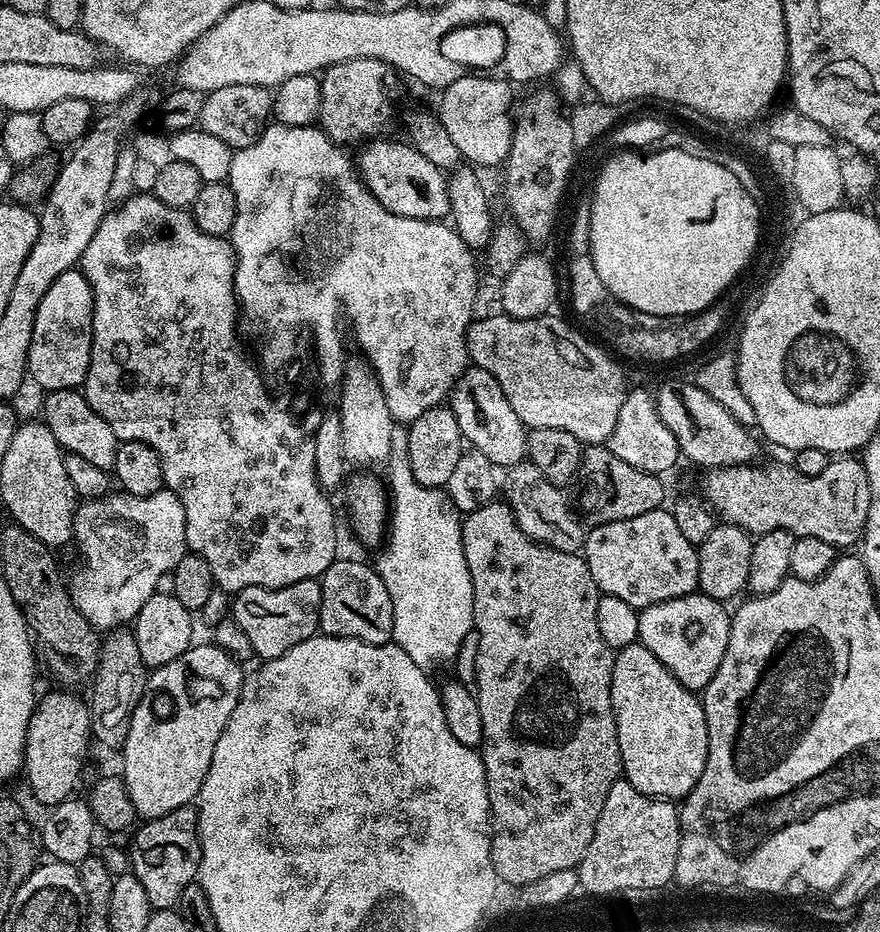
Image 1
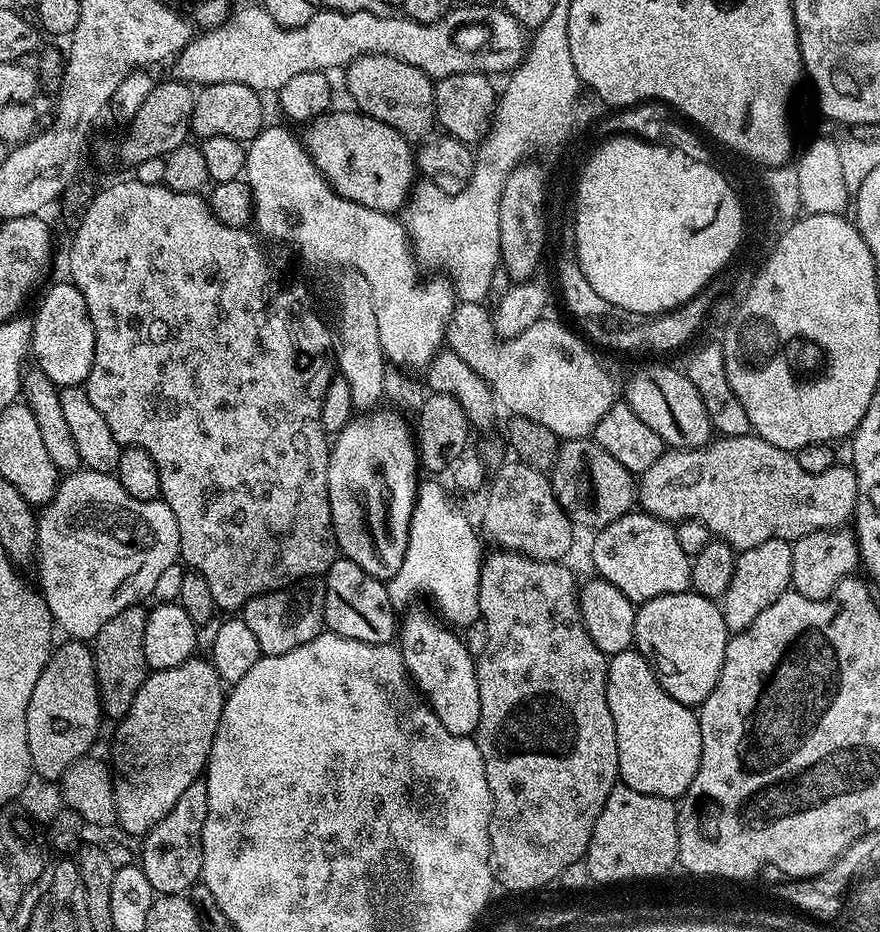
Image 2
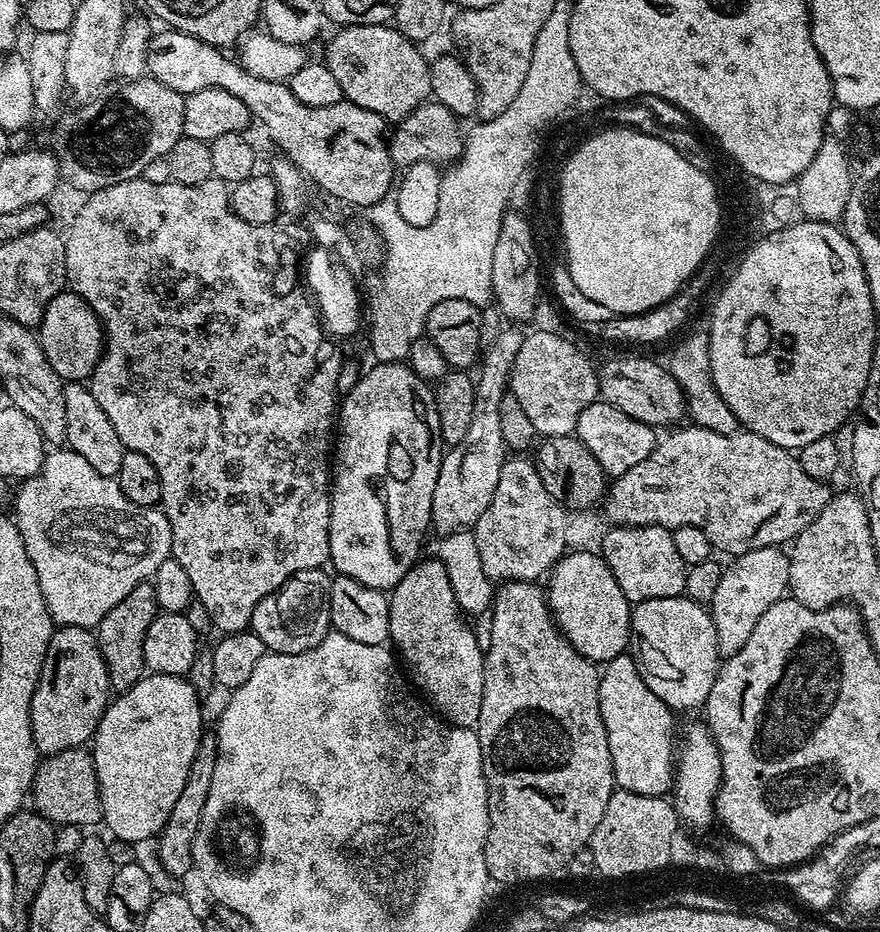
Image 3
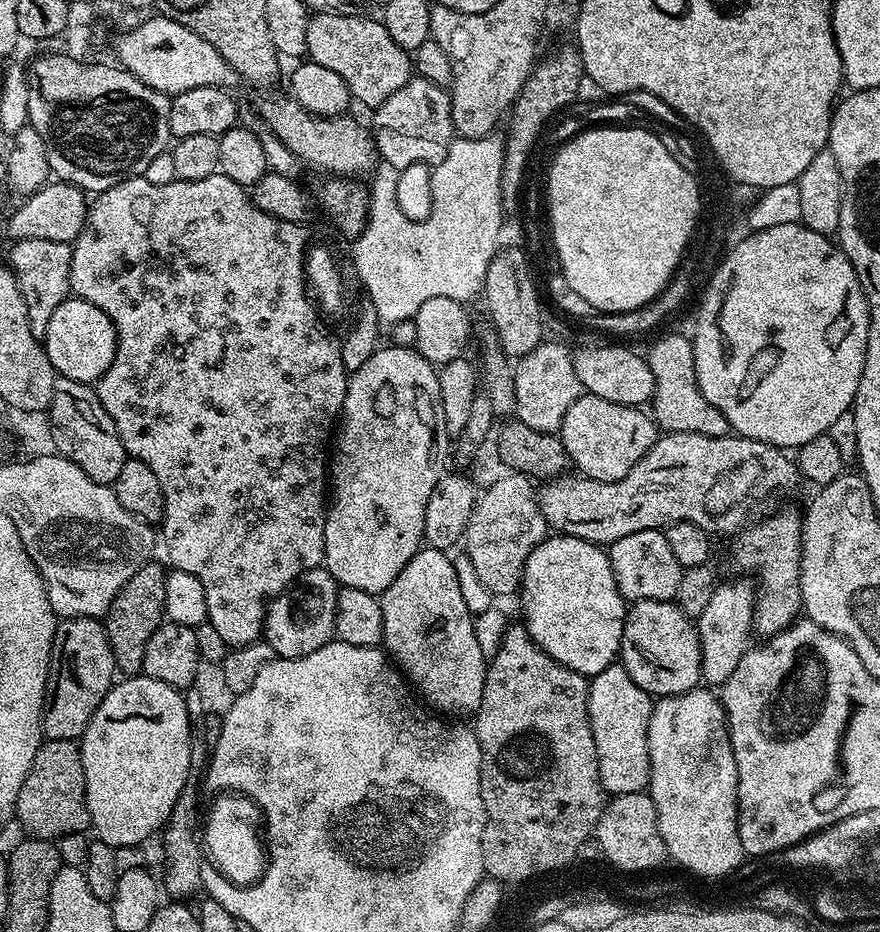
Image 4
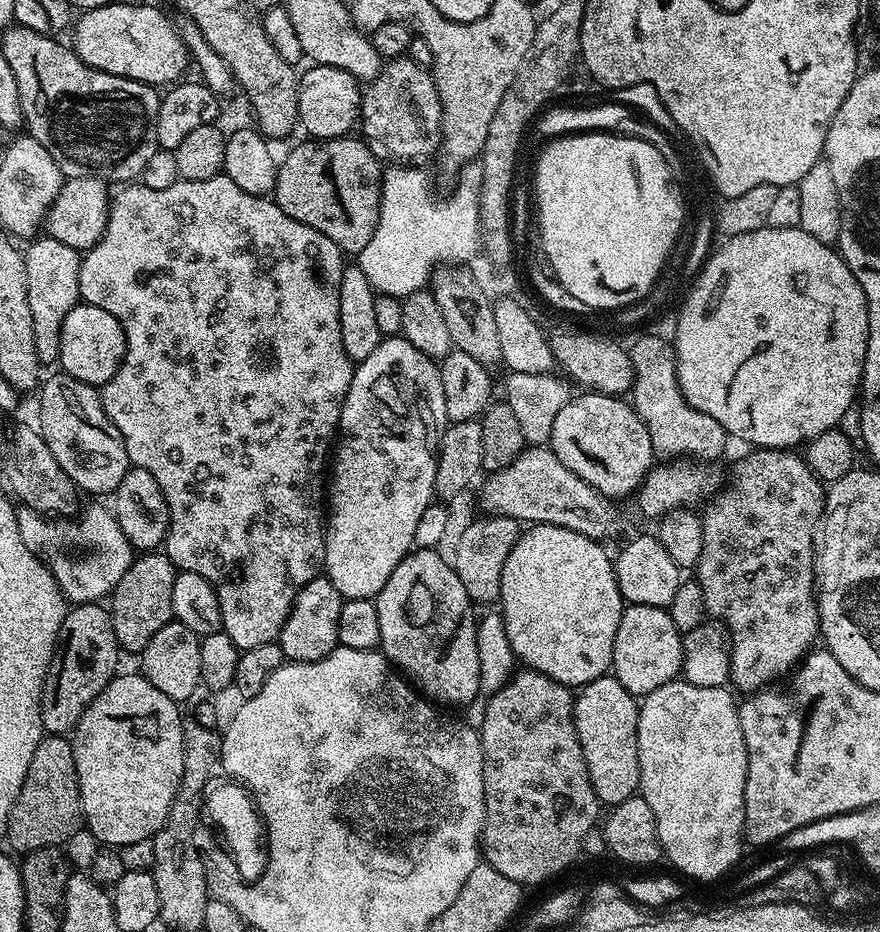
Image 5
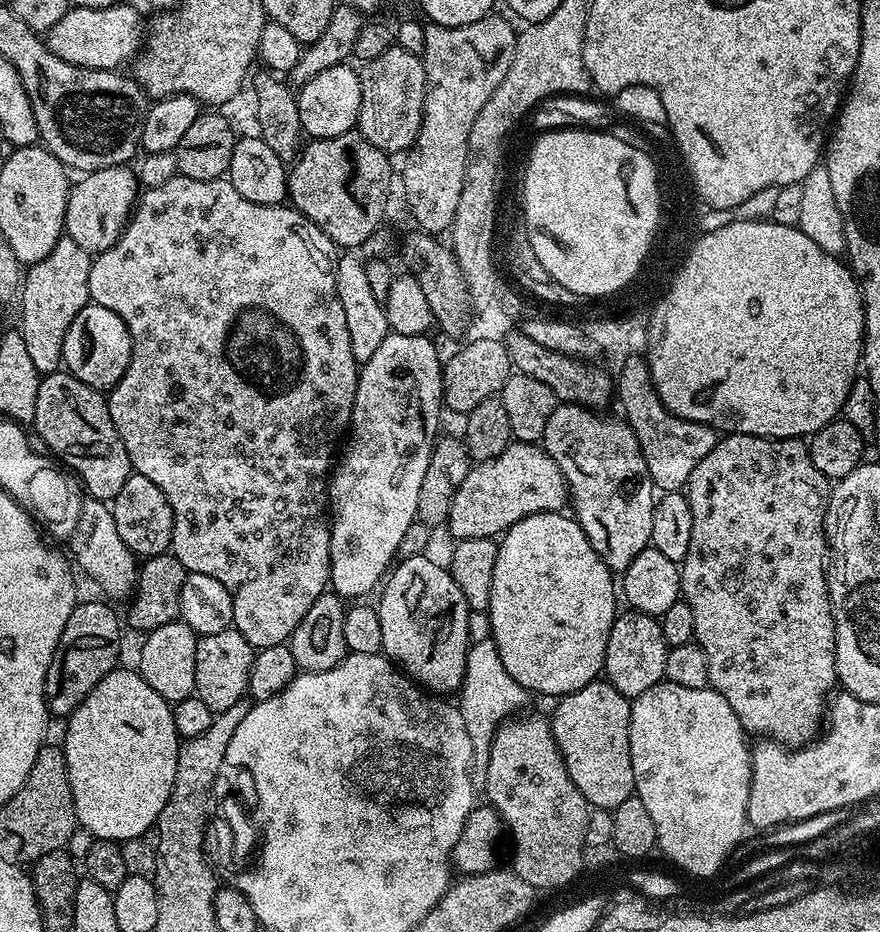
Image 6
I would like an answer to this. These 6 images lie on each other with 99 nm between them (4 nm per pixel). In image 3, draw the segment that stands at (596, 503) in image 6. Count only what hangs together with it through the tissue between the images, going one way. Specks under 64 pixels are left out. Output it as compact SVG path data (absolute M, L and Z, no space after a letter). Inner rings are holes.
M603 398L596 399L582 410L574 434L584 443L586 450L598 458L598 466L602 466L605 474L612 478L626 474L630 466L638 466L638 462L649 456L658 443L657 429L638 418L630 418L630 414L622 414L618 406L607 404Z

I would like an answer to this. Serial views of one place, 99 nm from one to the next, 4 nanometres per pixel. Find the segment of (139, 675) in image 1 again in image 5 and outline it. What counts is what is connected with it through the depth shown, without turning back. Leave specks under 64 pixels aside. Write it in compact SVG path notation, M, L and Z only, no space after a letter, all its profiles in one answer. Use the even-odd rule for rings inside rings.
M153 550L140 552L133 559L130 570L122 574L122 582L118 582L110 597L110 611L116 641L125 653L143 652L146 642L150 642L150 638L154 638L162 626L173 623L174 578L177 571L167 552Z

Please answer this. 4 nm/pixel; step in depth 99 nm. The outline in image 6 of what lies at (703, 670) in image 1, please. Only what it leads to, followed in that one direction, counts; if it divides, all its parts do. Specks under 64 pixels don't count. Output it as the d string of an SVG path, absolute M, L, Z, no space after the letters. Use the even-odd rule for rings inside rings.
M635 610L621 611L606 642L603 675L614 686L614 690L618 690L623 696L635 698L664 680L668 649L657 617Z

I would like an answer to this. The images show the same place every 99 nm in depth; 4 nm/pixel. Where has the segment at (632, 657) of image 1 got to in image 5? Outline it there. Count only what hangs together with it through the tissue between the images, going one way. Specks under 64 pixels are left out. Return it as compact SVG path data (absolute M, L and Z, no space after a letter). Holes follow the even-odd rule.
M605 674L594 682L583 685L575 693L572 717L582 746L586 770L601 805L615 806L626 798L637 795L640 786L638 766L637 697L631 696L615 676Z

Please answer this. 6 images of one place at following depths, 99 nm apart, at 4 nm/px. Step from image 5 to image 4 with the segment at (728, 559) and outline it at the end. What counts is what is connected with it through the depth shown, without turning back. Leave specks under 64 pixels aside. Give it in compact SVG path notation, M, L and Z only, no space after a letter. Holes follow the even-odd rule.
M781 507L744 529L731 541L732 560L737 573L756 572L756 618L755 635L767 638L778 634L783 628L796 623L801 615L800 606L800 551L804 522L801 513L792 508Z

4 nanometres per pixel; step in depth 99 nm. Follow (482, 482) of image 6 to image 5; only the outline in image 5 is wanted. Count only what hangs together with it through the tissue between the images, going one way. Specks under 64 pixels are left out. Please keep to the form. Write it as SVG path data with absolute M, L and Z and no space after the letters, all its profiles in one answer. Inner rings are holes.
M528 446L521 452L518 458L514 458L514 462L510 466L506 466L502 470L491 473L487 477L488 481L478 489L478 508L481 513L490 516L509 516L515 520L523 522L525 525L531 526L533 524L549 524L550 526L562 526L566 530L574 530L578 534L586 534L586 538L597 542L607 541L607 536L612 536L620 528L620 512L615 503L609 500L598 490L594 490L594 486L590 486L586 482L582 482L582 478L578 478L578 474L574 474L574 470L566 470L566 466L562 466L560 459L552 453L551 447L548 446Z

